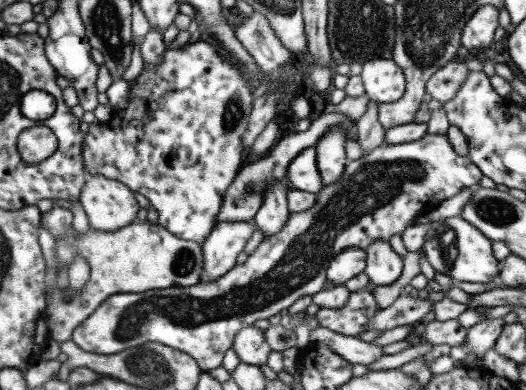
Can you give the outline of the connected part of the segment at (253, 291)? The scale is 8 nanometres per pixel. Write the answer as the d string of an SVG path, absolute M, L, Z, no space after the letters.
M422 135L422 139L400 143L400 145L380 145L360 157L358 161L348 161L344 175L332 183L326 185L318 195L316 207L312 207L306 213L292 213L288 223L282 231L274 237L266 237L258 249L248 257L244 265L234 267L224 279L210 281L210 283L198 283L194 287L176 287L166 291L148 291L148 293L120 293L106 299L96 315L88 319L88 323L82 323L74 335L72 341L78 343L84 351L98 353L98 355L116 355L130 347L140 347L150 341L158 341L164 345L174 347L176 351L184 351L192 355L204 371L212 371L216 367L222 367L222 361L226 357L226 351L234 349L236 339L240 331L246 327L252 327L256 323L262 325L262 321L268 321L274 315L280 315L280 311L290 311L298 299L306 295L316 295L326 289L328 281L328 267L332 267L332 259L336 255L344 253L346 249L362 249L366 251L372 247L372 243L388 243L392 235L402 233L412 225L412 219L416 219L422 211L434 209L438 203L454 197L462 189L478 185L482 173L480 169L468 159L454 153L450 141L446 135Z

